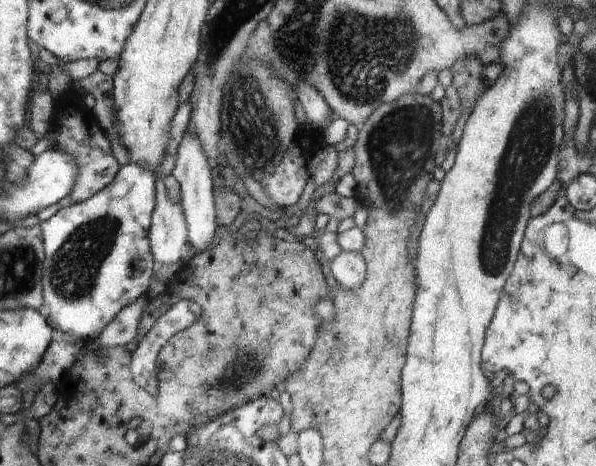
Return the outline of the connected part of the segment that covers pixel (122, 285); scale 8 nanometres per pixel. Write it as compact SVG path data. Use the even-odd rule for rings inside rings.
M129 162L122 165L118 175L115 176L114 182L111 183L109 187L103 188L101 192L98 192L97 195L92 196L90 199L59 209L56 214L53 214L48 220L45 220L40 224L44 246L43 272L41 275L41 284L43 284L42 313L53 329L59 328L59 332L69 334L69 336L73 336L73 338L80 342L88 341L90 338L89 336L97 336L99 332L102 333L111 323L111 320L114 320L115 316L118 316L119 312L123 311L123 308L126 308L135 299L139 298L141 294L147 292L151 277L153 276L154 271L158 269L158 265L155 263L155 260L153 260L149 242L149 229L155 208L155 180L155 174L153 174L151 168Z

